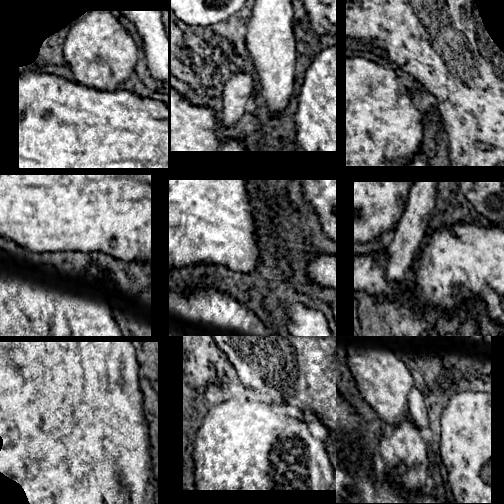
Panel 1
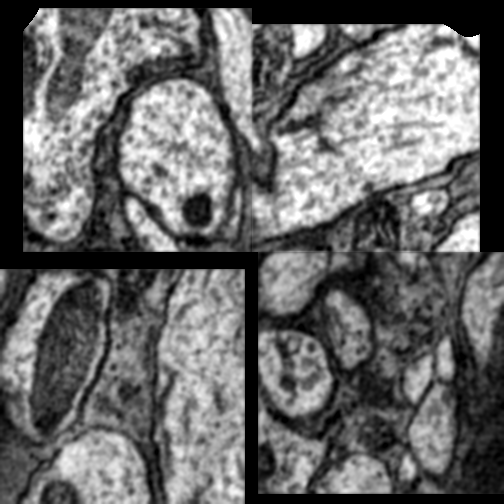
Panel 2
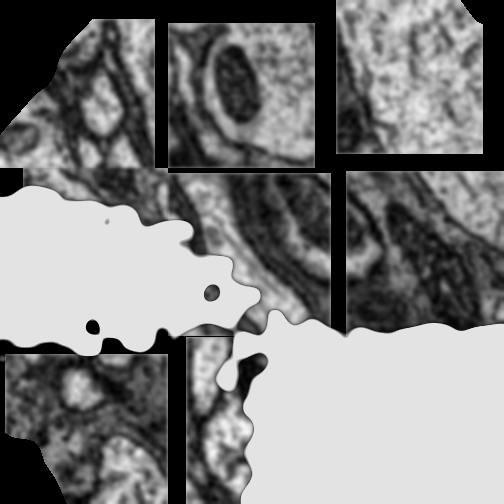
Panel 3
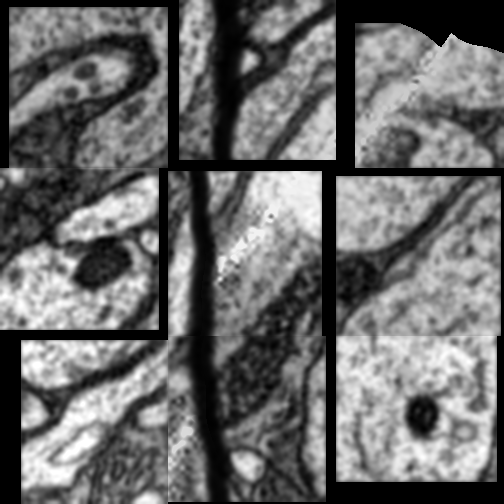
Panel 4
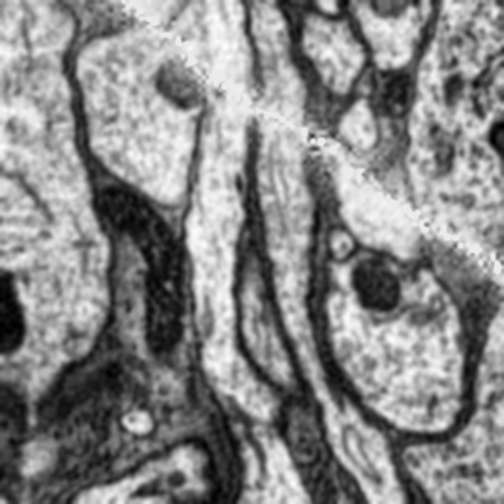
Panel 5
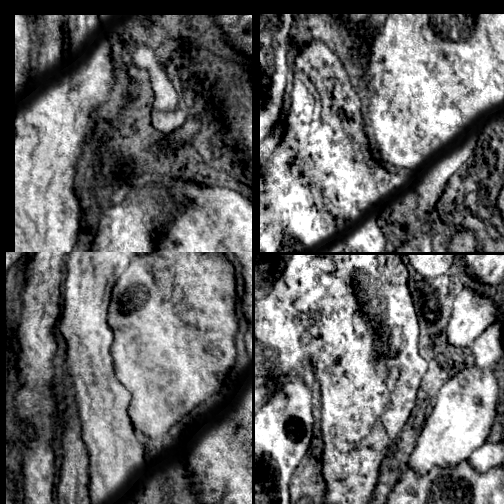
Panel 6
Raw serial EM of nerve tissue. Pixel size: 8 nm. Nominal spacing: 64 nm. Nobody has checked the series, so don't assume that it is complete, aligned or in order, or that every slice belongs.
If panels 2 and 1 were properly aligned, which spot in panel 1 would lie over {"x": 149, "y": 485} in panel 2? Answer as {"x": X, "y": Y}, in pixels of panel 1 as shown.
{"x": 194, "y": 473}

